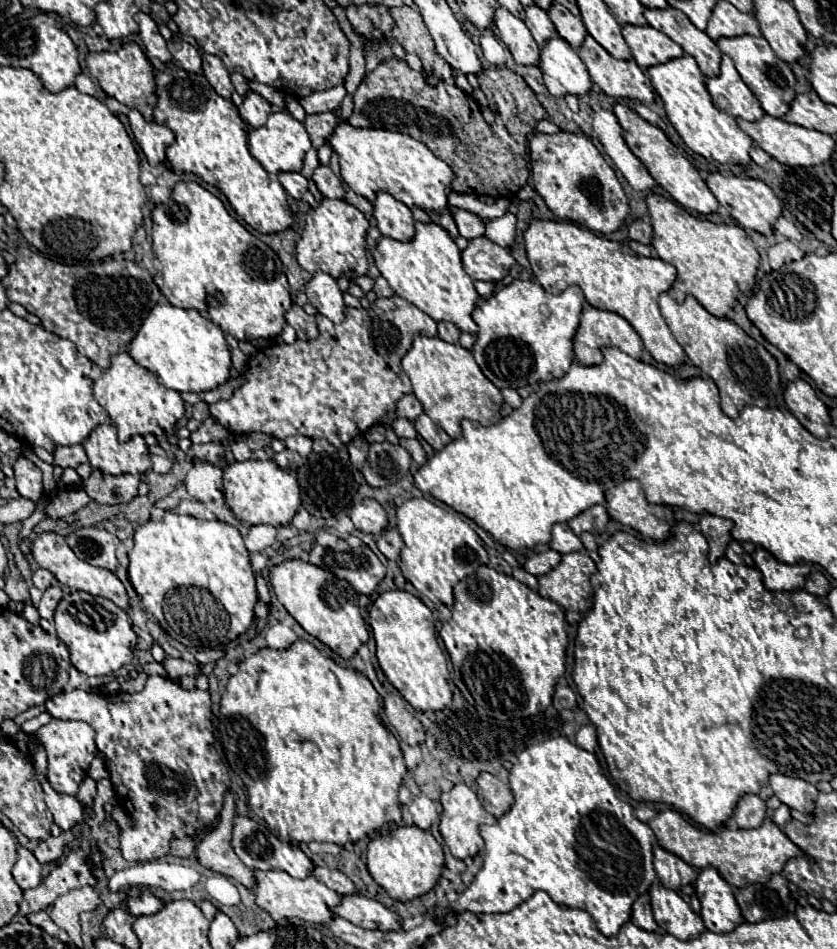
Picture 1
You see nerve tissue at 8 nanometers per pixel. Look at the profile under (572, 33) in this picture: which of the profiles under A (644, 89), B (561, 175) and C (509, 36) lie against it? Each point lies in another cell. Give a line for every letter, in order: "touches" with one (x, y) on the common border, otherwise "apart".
A: touches (582, 42)
B: apart
C: apart

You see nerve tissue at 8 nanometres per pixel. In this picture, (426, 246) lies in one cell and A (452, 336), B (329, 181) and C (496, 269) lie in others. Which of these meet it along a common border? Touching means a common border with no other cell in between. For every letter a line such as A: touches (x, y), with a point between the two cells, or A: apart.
A: touches (452, 323)
B: apart
C: touches (463, 267)

